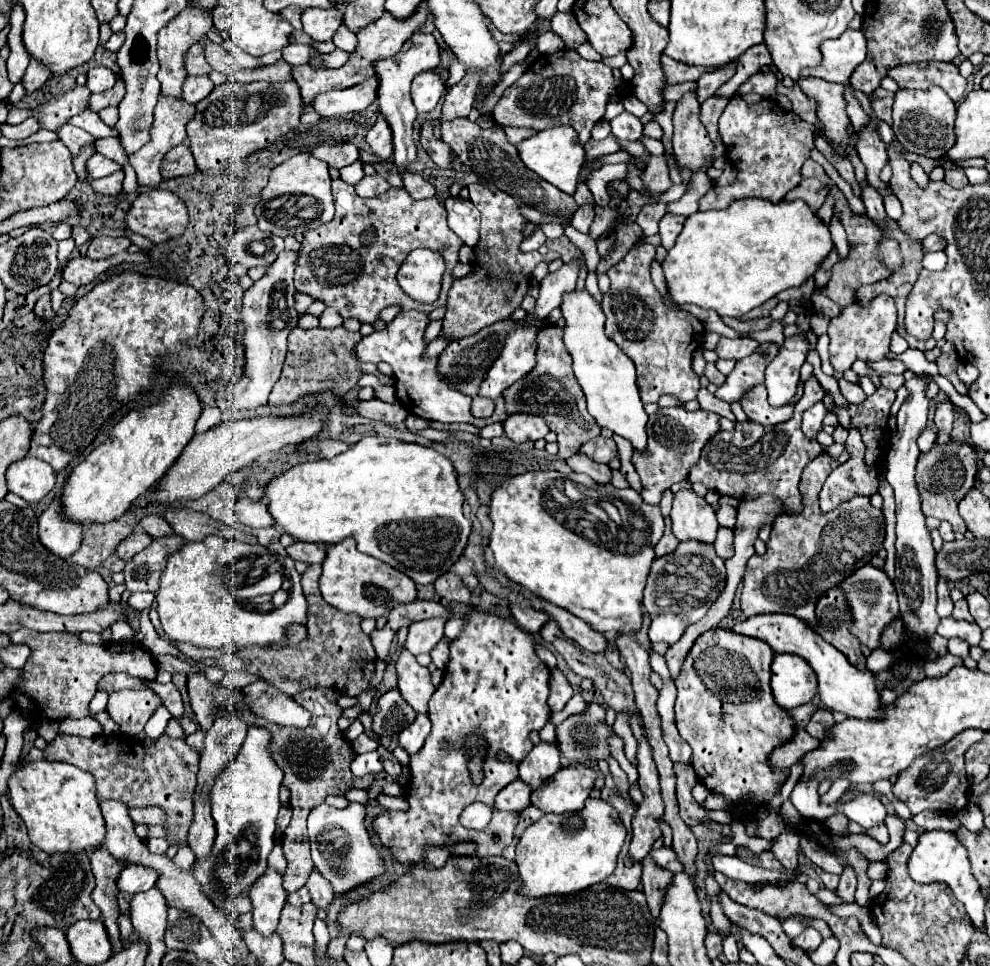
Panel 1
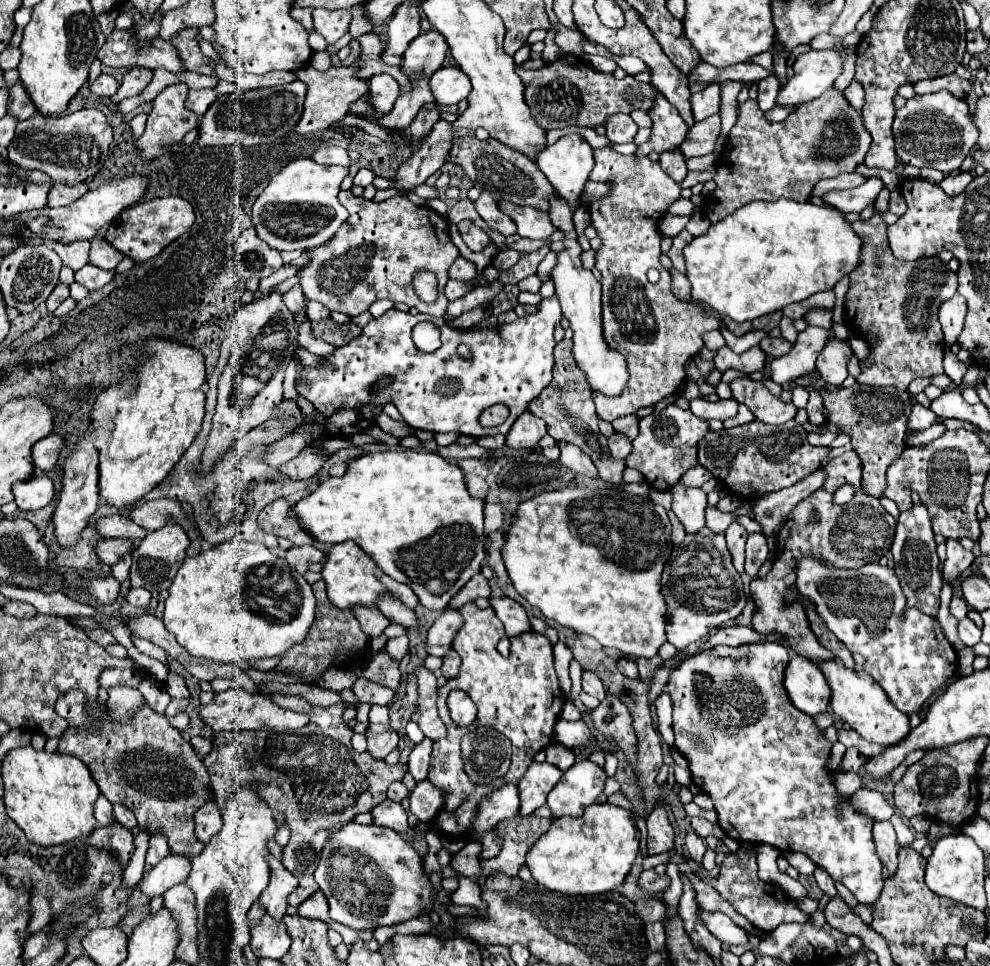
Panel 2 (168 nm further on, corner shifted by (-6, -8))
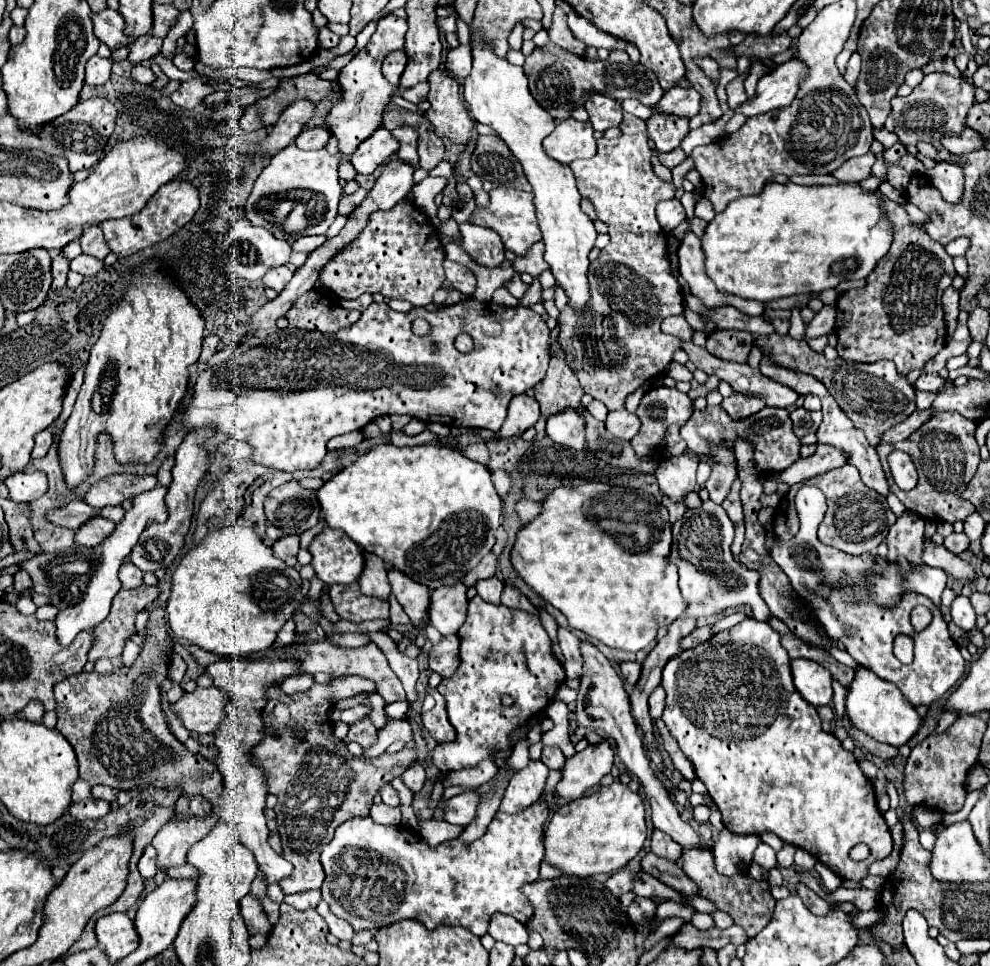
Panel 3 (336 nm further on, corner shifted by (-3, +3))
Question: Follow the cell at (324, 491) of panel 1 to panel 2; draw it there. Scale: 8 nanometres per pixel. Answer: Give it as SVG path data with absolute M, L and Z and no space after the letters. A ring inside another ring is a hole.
M396 450L396 452L368 452L356 460L352 460L348 464L348 470L344 476L338 476L338 478L328 478L324 482L320 482L316 486L314 492L310 492L308 496L304 496L298 504L292 506L290 510L290 518L302 522L302 528L306 528L306 532L320 544L340 544L340 542L346 542L346 540L354 540L388 576L392 576L394 580L402 582L402 584L408 584L414 594L418 596L420 604L430 608L430 610L440 610L440 608L446 608L450 598L474 576L480 572L480 564L484 562L486 554L484 554L484 514L482 514L482 508L484 508L484 502L478 500L478 498L472 498L464 486L464 480L462 480L462 470L456 466L456 464L450 464L448 460L444 460L442 456L436 456L436 454L430 454L430 452L416 452L416 450Z

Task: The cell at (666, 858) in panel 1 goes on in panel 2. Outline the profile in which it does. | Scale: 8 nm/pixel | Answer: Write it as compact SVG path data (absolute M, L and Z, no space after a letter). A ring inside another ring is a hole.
M650 868L640 874L640 886L650 892L664 892L670 886L670 878L668 878L668 874L660 876L654 872L654 868Z

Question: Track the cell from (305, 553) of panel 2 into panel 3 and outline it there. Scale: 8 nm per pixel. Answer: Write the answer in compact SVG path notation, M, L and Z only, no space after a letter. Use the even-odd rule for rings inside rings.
M285 535L279 541L273 543L273 553L283 563L289 563L293 567L297 563L297 551L299 551L299 535Z

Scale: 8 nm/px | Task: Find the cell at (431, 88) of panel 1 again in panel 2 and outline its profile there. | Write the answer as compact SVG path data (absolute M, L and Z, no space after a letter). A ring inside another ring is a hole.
M450 66L450 68L440 68L430 76L430 90L434 94L434 102L440 108L454 106L460 100L464 100L472 86L466 74L462 74L460 68Z

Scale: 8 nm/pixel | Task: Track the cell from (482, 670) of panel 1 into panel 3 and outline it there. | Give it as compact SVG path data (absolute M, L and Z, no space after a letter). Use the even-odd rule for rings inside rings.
M477 595L475 599L469 601L467 621L461 625L457 635L461 641L461 665L453 677L443 679L441 685L437 687L437 691L447 701L449 721L457 731L457 739L453 743L439 743L433 751L433 763L441 771L469 769L475 767L481 759L493 759L491 755L493 751L509 749L511 731L517 725L523 725L529 717L537 715L541 709L547 709L555 691L565 681L565 669L555 659L551 651L551 639L537 615L519 609L509 609L505 605L487 603ZM501 695L511 695L515 703L511 707L505 707L501 703Z

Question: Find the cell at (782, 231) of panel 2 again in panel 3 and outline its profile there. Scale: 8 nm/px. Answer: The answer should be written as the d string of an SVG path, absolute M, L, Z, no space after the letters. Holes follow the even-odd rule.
M767 183L759 195L751 197L741 197L735 199L727 205L723 213L719 213L709 225L703 235L703 251L705 251L705 267L707 275L713 279L717 289L739 295L743 299L755 299L761 303L781 299L781 297L791 297L791 295L801 295L801 293L811 293L811 291L825 291L831 287L837 287L843 281L857 281L865 279L877 263L887 255L891 241L893 241L893 227L887 219L887 213L883 211L883 199L875 191L863 191L859 183L839 183L839 185L795 185L795 183Z

